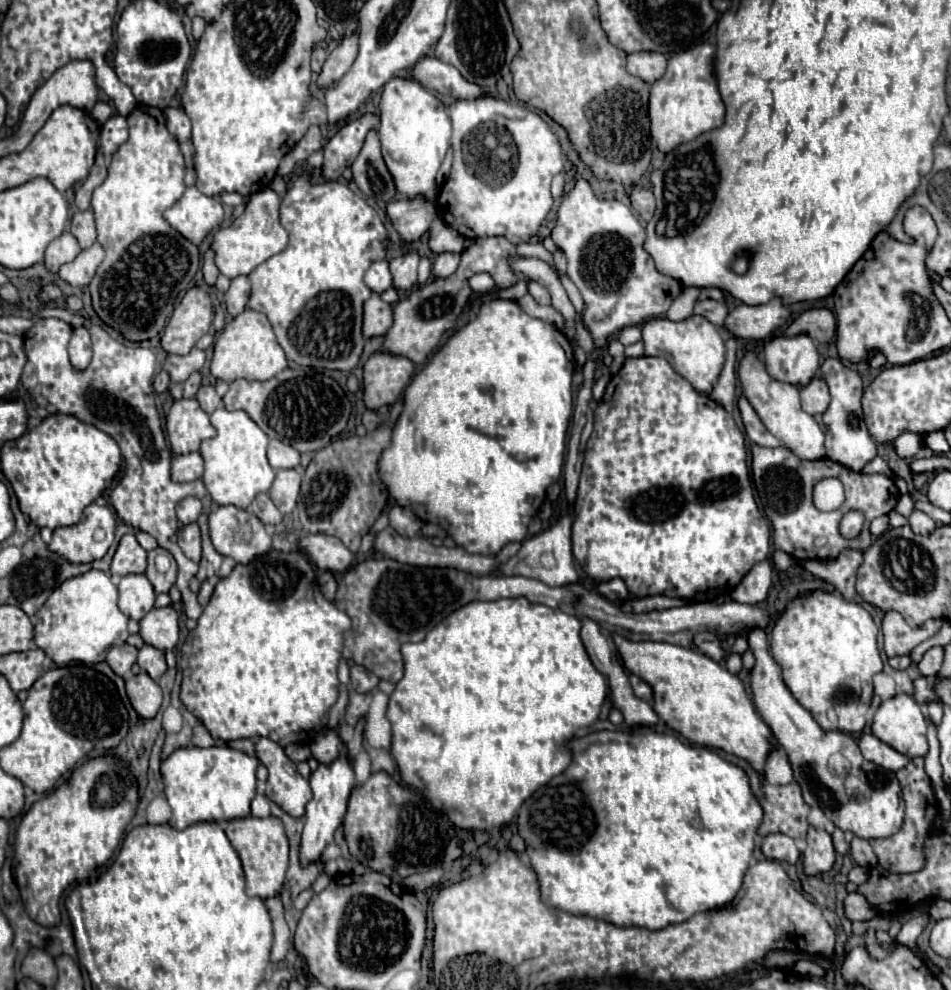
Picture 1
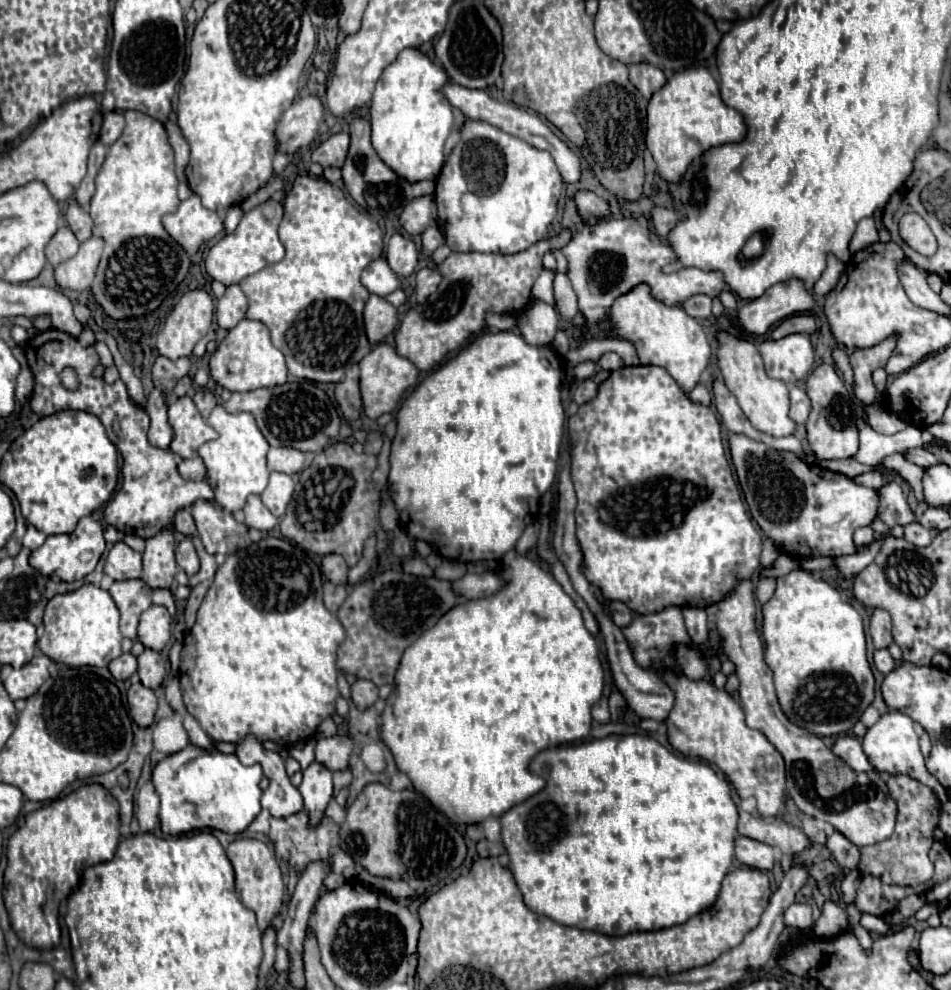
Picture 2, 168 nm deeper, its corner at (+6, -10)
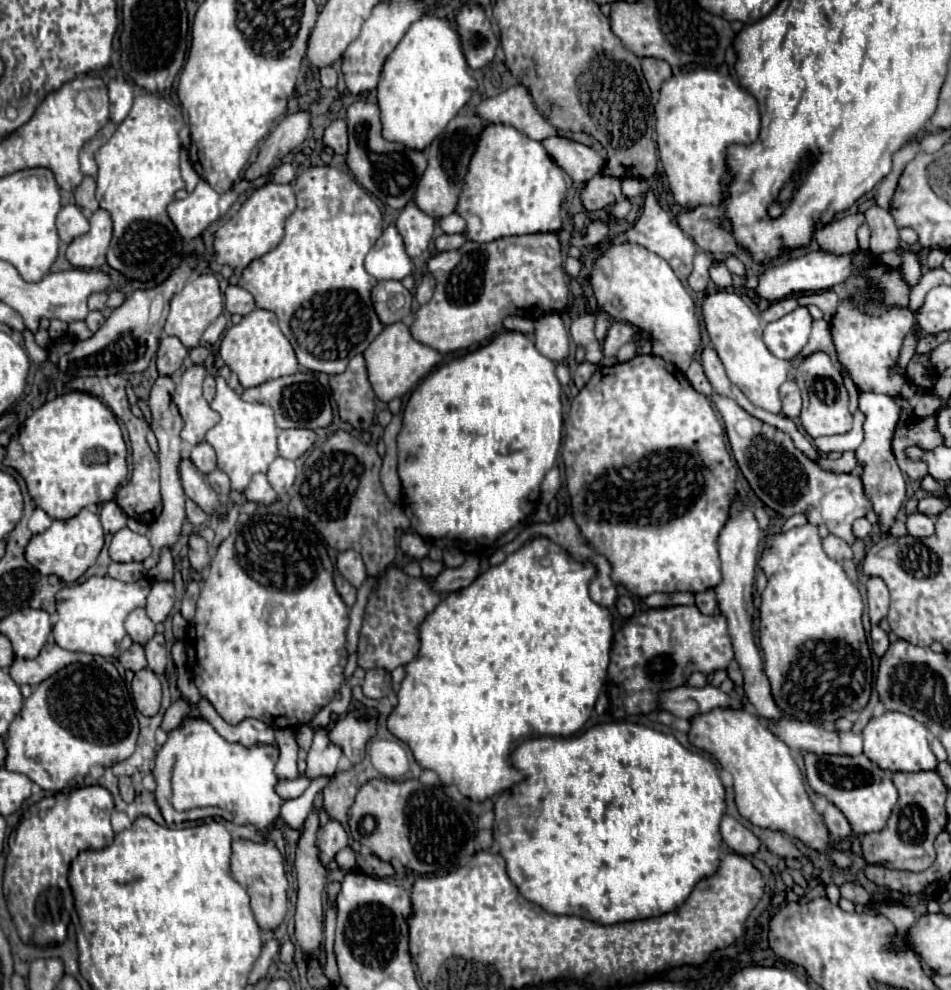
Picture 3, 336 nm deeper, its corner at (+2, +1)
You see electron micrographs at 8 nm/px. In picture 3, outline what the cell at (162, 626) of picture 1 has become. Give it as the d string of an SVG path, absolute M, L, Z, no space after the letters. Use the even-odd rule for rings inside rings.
M162 580L162 582L154 582L152 586L152 592L148 596L148 602L146 602L146 612L148 612L148 618L152 622L164 622L172 610L176 602L176 590L174 590L174 584L168 582L168 580Z

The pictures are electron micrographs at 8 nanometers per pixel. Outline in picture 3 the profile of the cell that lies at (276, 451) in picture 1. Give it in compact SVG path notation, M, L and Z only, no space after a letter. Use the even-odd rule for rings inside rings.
M300 428L280 430L280 434L278 434L278 452L280 452L282 458L296 460L312 448L314 440L316 440L314 430L300 430Z

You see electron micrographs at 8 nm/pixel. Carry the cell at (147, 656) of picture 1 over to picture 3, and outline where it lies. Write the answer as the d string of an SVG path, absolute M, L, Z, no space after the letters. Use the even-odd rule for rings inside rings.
M156 634L146 646L146 660L148 660L148 666L154 670L154 674L164 674L166 670L166 662L168 662L168 652L166 652L166 646L164 646L164 636L162 634Z

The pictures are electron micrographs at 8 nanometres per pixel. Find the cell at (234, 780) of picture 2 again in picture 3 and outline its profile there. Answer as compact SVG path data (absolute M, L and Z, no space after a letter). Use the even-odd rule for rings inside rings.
M200 716L186 718L168 738L176 742L176 760L170 776L170 804L176 806L178 823L220 816L234 824L254 824L260 830L270 830L274 826L280 806L284 804L284 798L274 790L278 782L274 764L280 754L276 746L260 744L246 748L238 742L228 742Z

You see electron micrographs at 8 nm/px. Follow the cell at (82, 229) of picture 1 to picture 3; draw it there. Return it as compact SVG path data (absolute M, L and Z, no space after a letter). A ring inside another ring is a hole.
M88 176L80 182L80 186L74 192L76 206L80 206L80 210L84 212L86 218L90 218L98 210L98 202L96 202L94 192L96 192L96 180L88 178Z

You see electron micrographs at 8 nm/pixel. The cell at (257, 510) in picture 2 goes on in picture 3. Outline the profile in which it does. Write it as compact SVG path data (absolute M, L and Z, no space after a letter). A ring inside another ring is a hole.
M266 474L252 476L252 482L246 488L246 498L254 502L264 502L264 504L272 504L276 500L276 492L272 490Z

